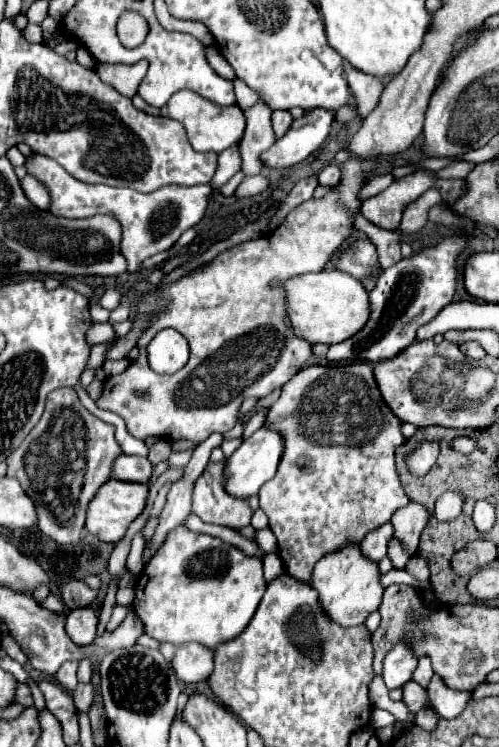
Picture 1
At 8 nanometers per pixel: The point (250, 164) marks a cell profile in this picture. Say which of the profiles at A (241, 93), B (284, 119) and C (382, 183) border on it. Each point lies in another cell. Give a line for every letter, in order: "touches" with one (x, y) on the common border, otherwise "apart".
A: touches (252, 105)
B: touches (271, 125)
C: apart

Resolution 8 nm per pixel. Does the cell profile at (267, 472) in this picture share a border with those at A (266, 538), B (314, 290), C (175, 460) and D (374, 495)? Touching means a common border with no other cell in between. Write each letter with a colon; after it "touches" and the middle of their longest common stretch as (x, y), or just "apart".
A: apart
B: apart
C: apart
D: touches (280, 455)

